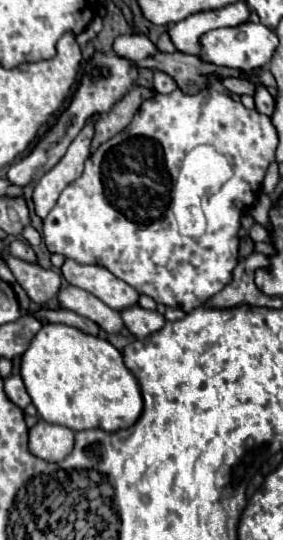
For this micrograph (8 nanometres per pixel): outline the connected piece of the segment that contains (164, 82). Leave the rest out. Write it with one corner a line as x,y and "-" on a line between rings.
155,71
155,81
153,81
153,87
155,87
155,93
173,93
177,89
175,81
163,73
163,71

